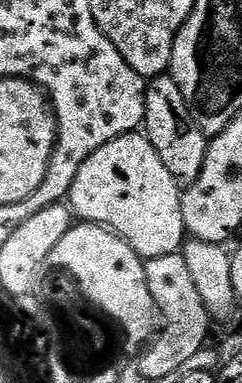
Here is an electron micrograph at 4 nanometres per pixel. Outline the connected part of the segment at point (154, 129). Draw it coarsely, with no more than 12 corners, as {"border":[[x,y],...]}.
{"border":[[172,74],[148,80],[143,134],[181,188],[195,185],[209,139]]}

